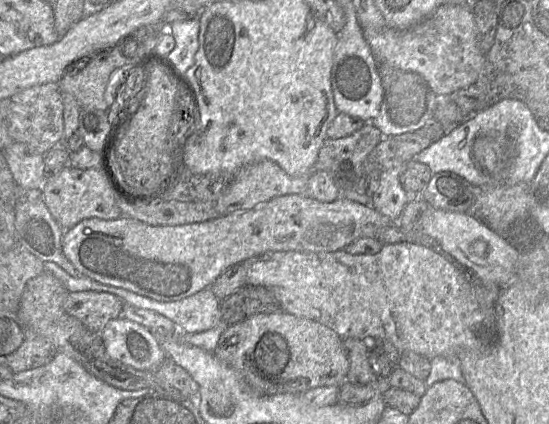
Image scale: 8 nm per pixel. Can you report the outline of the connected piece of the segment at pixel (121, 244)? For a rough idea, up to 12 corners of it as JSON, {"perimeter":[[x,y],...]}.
{"perimeter":[[284,195],[204,222],[89,218],[63,253],[161,302],[267,252],[330,253],[394,224]]}

